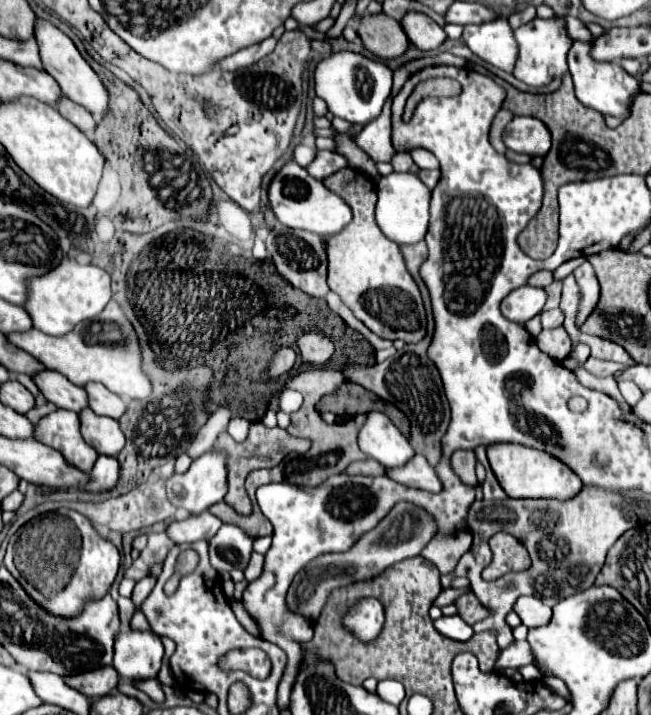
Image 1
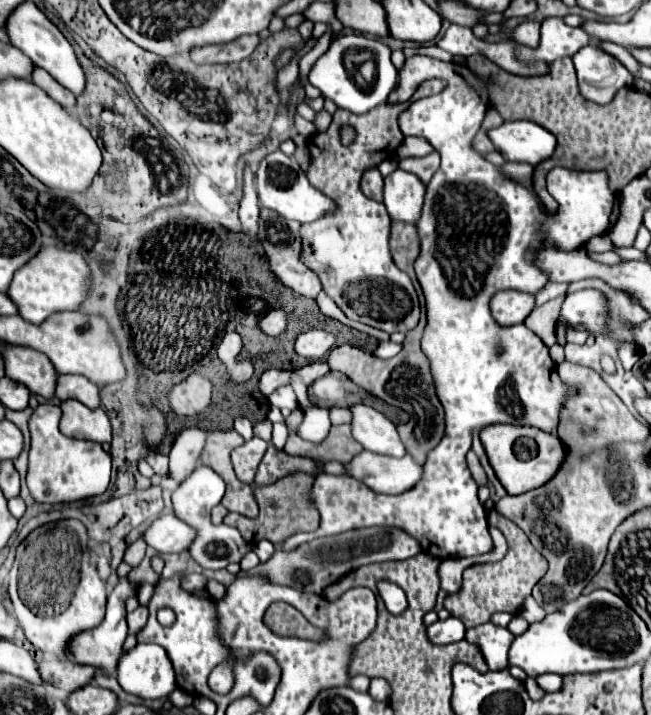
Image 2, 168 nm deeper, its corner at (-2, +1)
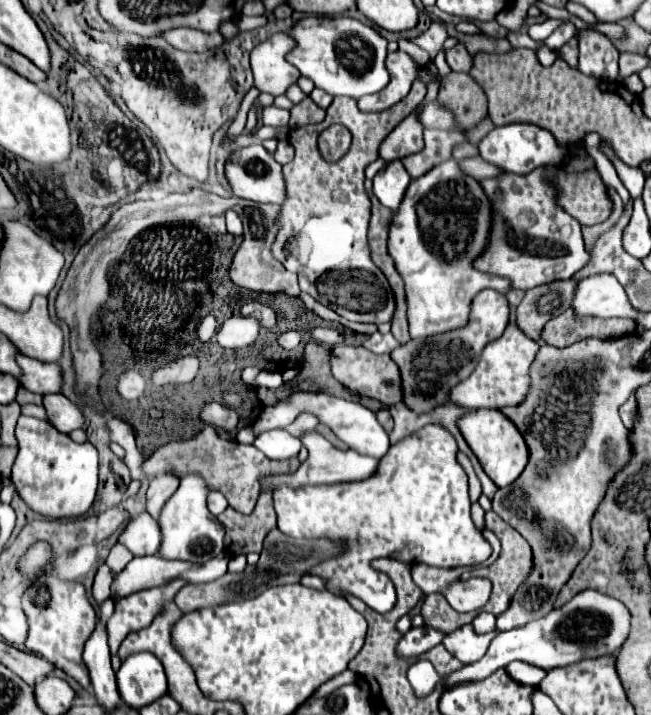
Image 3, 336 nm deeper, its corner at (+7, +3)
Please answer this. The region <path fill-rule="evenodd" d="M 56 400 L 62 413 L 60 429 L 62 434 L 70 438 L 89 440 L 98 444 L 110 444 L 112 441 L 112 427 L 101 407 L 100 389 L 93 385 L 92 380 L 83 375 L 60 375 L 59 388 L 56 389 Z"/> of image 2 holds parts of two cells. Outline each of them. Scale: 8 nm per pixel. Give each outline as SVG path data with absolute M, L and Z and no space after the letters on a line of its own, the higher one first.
M60 375L59 388L56 389L57 402L73 400L82 402L90 410L100 409L101 395L97 385L83 375Z
M73 400L60 401L59 405L63 410L60 423L62 434L98 444L111 443L111 422L103 409L90 410L82 402Z

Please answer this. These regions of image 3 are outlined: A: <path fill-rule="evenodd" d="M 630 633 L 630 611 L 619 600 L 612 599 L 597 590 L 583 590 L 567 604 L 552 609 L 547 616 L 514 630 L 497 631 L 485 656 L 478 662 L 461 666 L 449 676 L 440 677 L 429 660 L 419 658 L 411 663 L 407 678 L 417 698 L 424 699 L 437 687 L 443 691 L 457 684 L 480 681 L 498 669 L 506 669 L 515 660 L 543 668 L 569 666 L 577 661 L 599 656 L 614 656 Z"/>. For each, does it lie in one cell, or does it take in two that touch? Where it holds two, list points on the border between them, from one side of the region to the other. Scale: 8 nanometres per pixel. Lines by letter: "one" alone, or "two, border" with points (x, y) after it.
A: one

